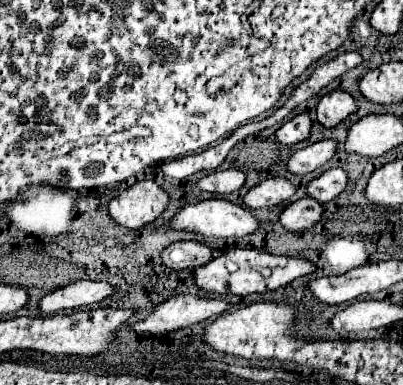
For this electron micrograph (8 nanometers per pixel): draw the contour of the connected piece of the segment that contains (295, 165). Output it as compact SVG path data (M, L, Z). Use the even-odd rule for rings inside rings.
M333 139L319 141L319 143L313 143L313 145L297 151L295 155L291 155L291 159L287 161L287 169L297 175L307 175L307 173L317 171L327 161L331 161L335 157L335 153L337 153L337 141L333 141Z

